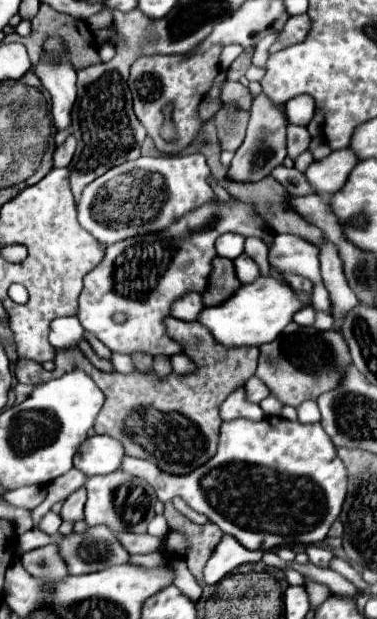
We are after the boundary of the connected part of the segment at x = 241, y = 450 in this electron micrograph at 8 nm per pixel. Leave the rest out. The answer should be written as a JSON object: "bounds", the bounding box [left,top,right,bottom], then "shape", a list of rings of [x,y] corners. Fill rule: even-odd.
{"bounds":[122,417,346,551],"shape":[[[240,417],[238,421],[224,421],[220,427],[218,455],[186,477],[168,475],[150,461],[136,457],[124,457],[122,469],[134,477],[144,477],[156,489],[157,499],[162,503],[180,495],[194,511],[204,513],[226,535],[236,537],[248,549],[262,551],[280,545],[310,545],[324,541],[330,525],[340,515],[346,497],[346,469],[322,425],[300,425],[298,421],[288,421],[284,417],[264,417],[262,421],[246,421]]]}

